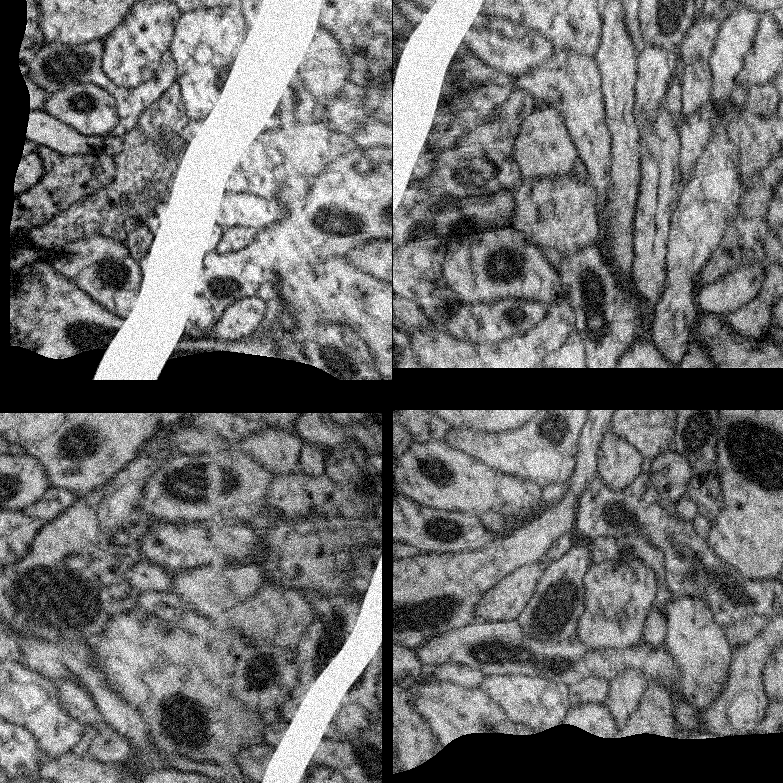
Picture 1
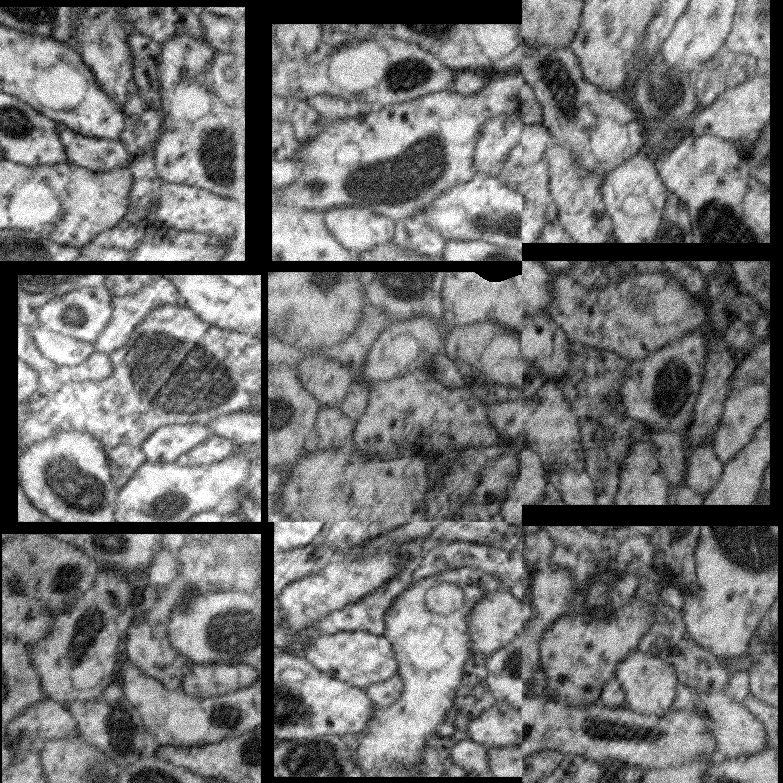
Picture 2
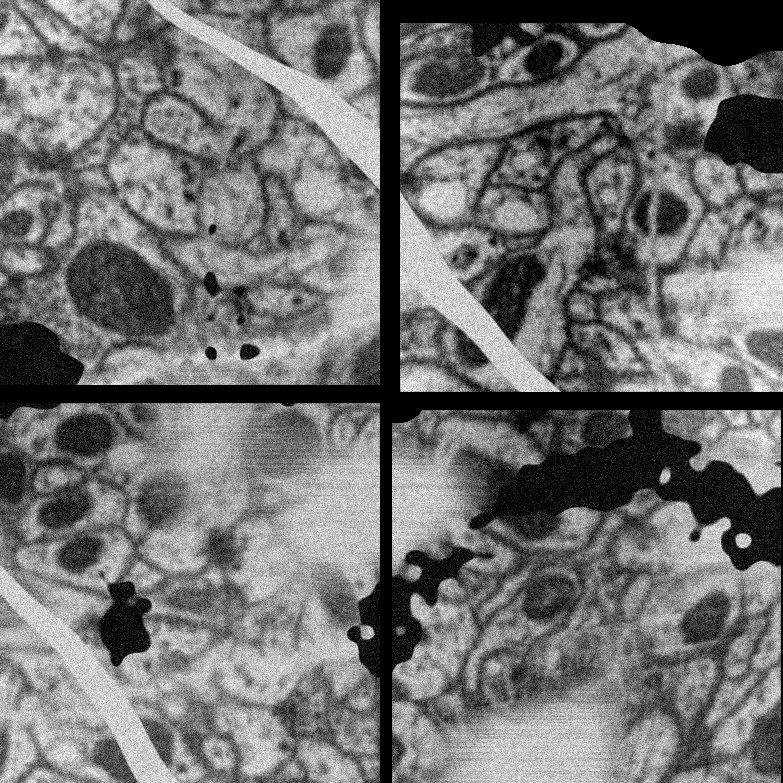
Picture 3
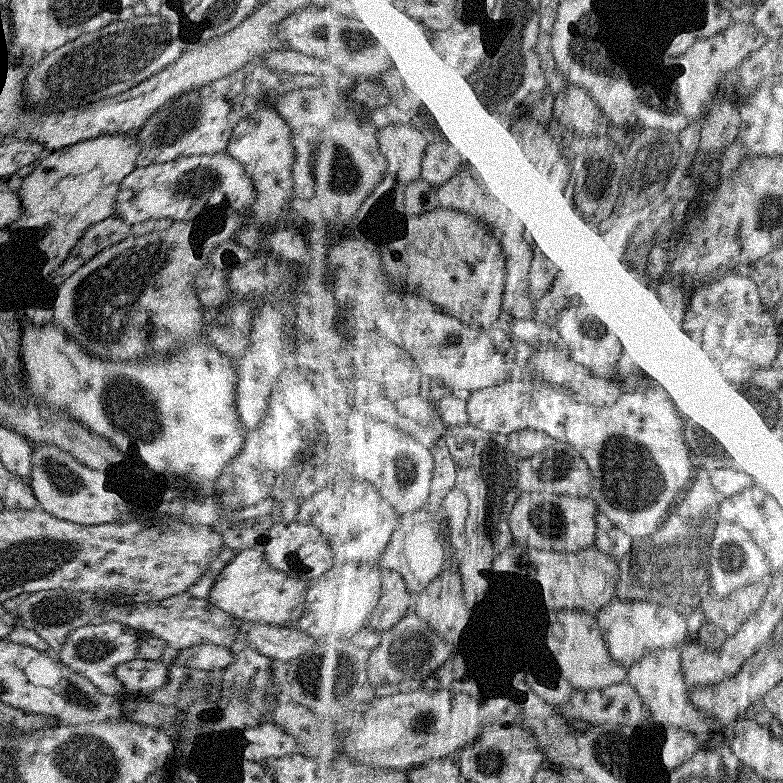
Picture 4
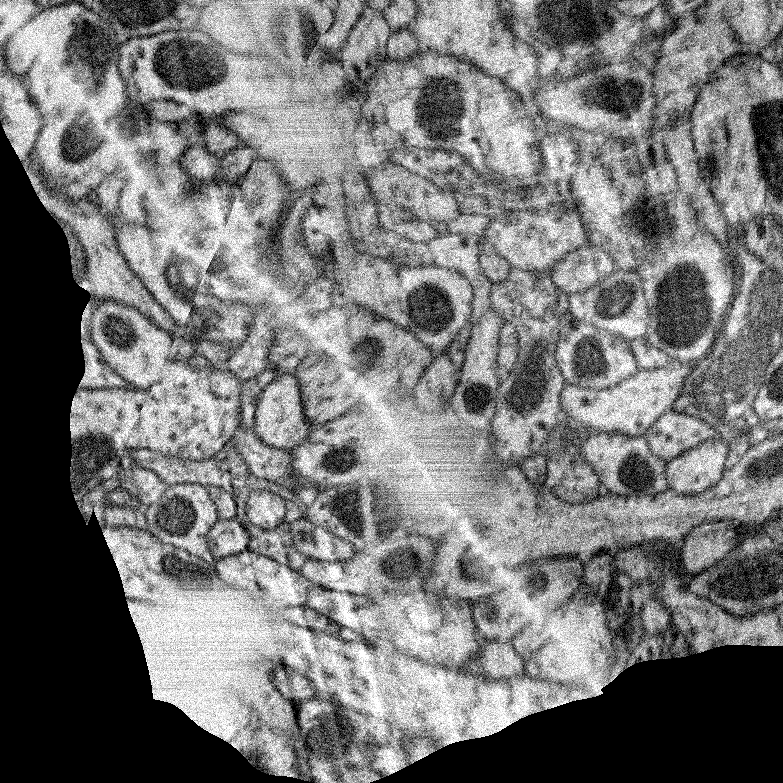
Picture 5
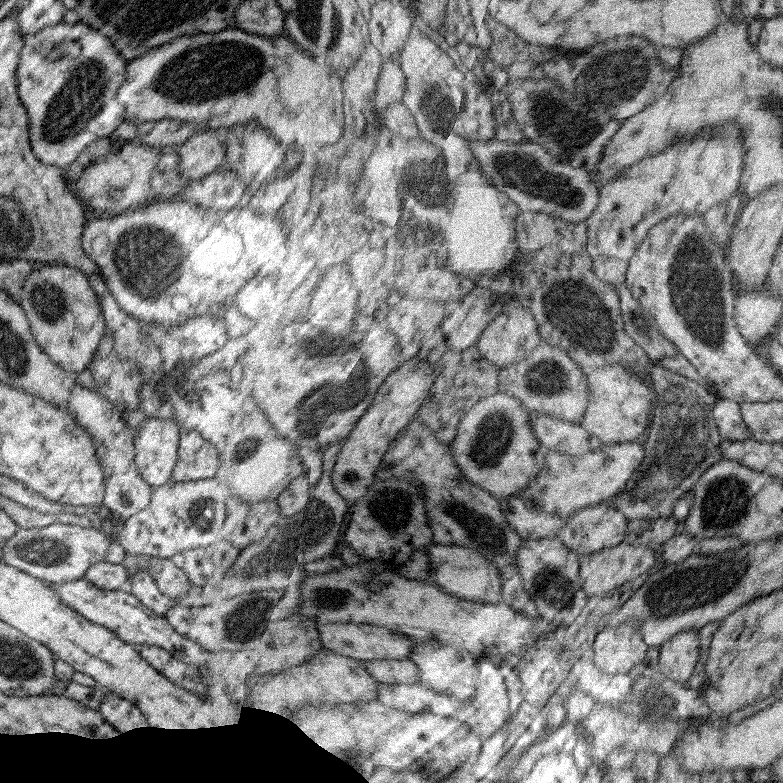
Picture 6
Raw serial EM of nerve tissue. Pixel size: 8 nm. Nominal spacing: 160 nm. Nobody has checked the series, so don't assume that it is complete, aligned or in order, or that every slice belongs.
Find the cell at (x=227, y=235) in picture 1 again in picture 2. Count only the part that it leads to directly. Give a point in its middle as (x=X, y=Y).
(x=215, y=451)

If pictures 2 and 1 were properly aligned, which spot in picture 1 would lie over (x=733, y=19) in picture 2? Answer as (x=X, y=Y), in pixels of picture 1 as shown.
(x=738, y=180)

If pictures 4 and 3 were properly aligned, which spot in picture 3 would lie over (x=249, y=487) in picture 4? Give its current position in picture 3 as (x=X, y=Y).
(x=136, y=44)

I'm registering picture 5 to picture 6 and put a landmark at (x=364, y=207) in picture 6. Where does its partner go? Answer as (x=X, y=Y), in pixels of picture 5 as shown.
(x=388, y=139)

